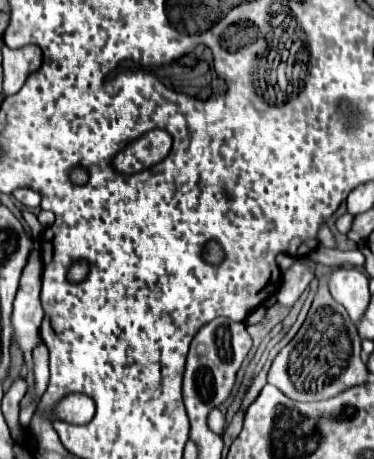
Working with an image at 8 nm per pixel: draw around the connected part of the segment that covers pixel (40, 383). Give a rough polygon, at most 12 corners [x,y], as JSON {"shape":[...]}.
{"shape":[[42,340],[34,348],[36,394],[48,386],[48,348]]}

